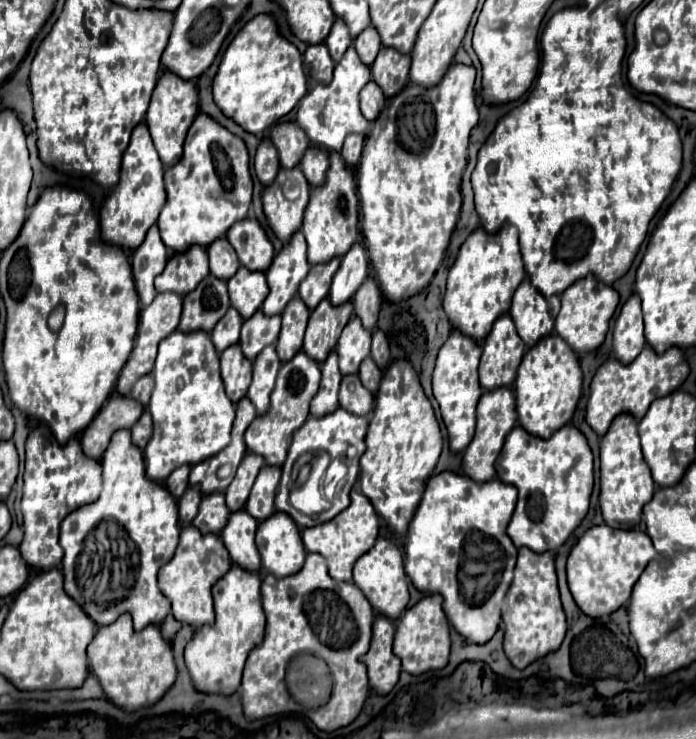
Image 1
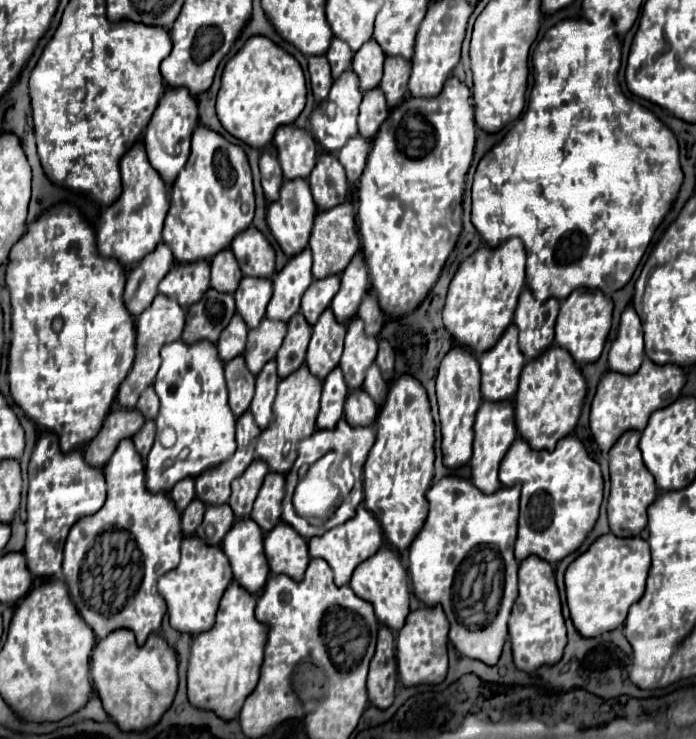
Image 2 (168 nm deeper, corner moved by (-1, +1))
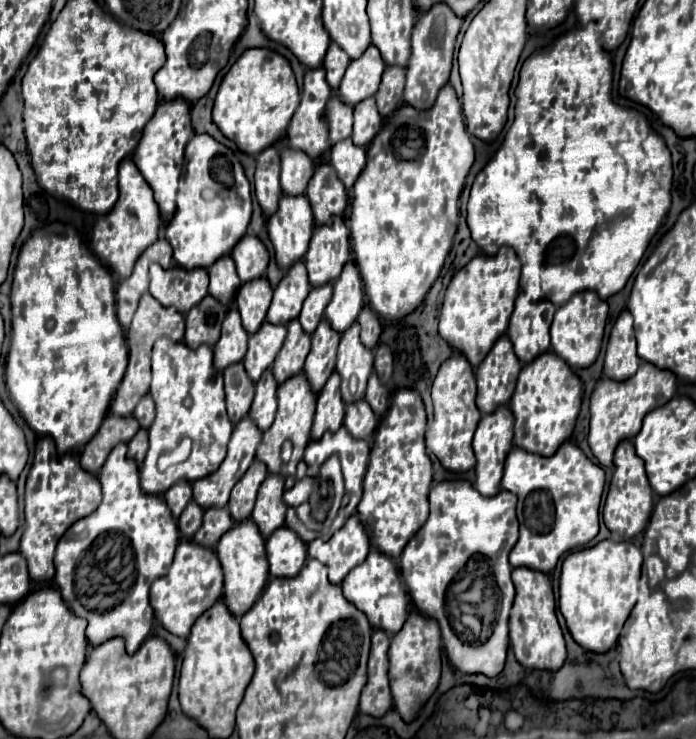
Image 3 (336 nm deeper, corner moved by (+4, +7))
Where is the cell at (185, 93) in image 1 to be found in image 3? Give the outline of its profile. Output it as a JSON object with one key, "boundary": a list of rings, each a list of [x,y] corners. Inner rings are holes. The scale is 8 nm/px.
{"boundary":[[[183,98],[163,100],[157,106],[153,118],[143,128],[143,136],[135,148],[133,162],[137,164],[139,172],[149,182],[149,186],[153,188],[155,202],[159,204],[161,216],[165,222],[175,212],[175,194],[177,194],[177,184],[179,184],[179,176],[183,170],[183,154],[191,136],[193,136],[193,126],[189,118],[189,104]]]}

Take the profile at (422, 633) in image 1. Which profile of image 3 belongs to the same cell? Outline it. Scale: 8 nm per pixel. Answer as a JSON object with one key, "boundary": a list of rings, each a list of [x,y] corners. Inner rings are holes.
{"boundary":[[[411,612],[405,626],[393,634],[389,648],[389,680],[393,704],[403,720],[413,720],[419,708],[435,692],[441,676],[441,630],[435,618]]]}

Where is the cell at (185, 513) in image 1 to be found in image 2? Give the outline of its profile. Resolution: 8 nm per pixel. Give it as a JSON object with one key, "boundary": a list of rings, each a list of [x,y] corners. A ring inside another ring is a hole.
{"boundary":[[[192,500],[190,506],[182,512],[182,532],[184,532],[184,536],[192,536],[196,532],[196,528],[202,524],[204,510],[206,510],[204,502]]]}

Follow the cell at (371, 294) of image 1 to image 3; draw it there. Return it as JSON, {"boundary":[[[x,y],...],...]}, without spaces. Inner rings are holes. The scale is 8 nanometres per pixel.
{"boundary":[[[363,306],[363,310],[359,312],[359,324],[361,324],[361,342],[367,348],[375,348],[379,342],[379,334],[381,334],[381,320],[379,316],[369,308]]]}

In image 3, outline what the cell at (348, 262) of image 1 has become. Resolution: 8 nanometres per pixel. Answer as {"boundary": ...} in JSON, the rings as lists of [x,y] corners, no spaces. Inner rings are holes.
{"boundary":[[[347,262],[341,276],[333,284],[333,296],[325,308],[325,318],[337,332],[343,332],[357,320],[363,304],[365,300],[361,274],[353,262]]]}

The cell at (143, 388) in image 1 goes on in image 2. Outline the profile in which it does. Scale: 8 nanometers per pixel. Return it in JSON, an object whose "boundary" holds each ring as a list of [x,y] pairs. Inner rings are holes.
{"boundary":[[[150,386],[150,388],[146,388],[142,392],[142,396],[140,396],[138,404],[136,404],[136,410],[140,410],[140,414],[144,414],[146,420],[154,420],[156,414],[158,414],[158,408],[160,408],[160,400],[158,400],[154,388]]]}

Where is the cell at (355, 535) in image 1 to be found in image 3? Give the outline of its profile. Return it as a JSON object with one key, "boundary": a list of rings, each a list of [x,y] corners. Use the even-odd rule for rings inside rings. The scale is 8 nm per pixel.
{"boundary":[[[353,514],[341,530],[337,530],[327,542],[313,540],[307,544],[309,556],[323,562],[329,568],[331,584],[341,584],[341,580],[361,564],[369,554],[369,536],[359,516]]]}

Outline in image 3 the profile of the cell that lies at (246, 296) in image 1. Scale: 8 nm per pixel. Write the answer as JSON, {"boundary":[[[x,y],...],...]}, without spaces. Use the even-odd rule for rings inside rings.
{"boundary":[[[267,278],[245,282],[237,290],[235,302],[243,318],[243,328],[249,334],[253,334],[263,324],[267,308],[271,304],[271,296],[273,296],[273,288]]]}

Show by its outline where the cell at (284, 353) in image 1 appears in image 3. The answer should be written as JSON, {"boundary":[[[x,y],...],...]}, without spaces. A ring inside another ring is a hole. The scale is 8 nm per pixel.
{"boundary":[[[291,320],[287,324],[287,338],[273,362],[273,376],[279,384],[303,370],[309,346],[311,346],[311,336],[301,328],[299,320]]]}

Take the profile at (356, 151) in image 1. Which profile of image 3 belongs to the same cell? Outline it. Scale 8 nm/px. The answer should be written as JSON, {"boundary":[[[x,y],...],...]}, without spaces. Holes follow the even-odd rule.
{"boundary":[[[347,138],[331,146],[329,158],[337,170],[337,176],[349,190],[365,166],[365,148],[353,144],[353,140]]]}

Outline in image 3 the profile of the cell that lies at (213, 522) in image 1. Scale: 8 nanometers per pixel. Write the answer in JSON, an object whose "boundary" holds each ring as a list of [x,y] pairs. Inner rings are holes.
{"boundary":[[[211,506],[205,510],[203,514],[203,524],[201,528],[195,532],[193,536],[193,542],[197,544],[203,544],[207,548],[215,548],[219,538],[233,526],[233,518],[229,514],[227,508],[217,508],[217,506]]]}

